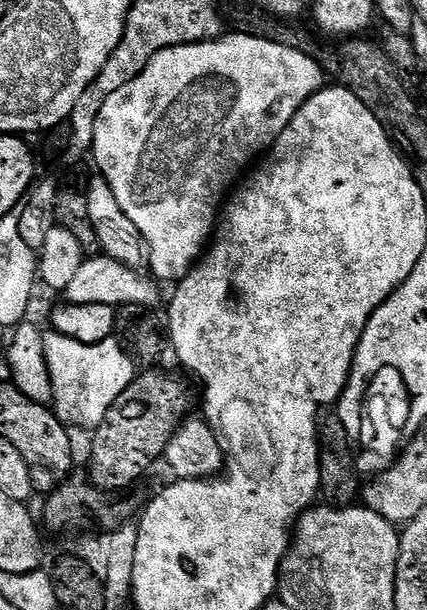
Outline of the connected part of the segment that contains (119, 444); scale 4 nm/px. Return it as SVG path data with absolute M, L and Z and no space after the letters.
M150 367L139 372L126 390L112 403L108 415L102 420L102 424L93 430L94 446L90 449L90 474L89 480L103 493L111 495L119 491L126 491L129 485L134 485L146 469L154 465L154 461L163 460L168 443L172 435L178 430L178 426L187 420L190 409L190 393L182 381L177 381L170 373L161 373L161 368Z

